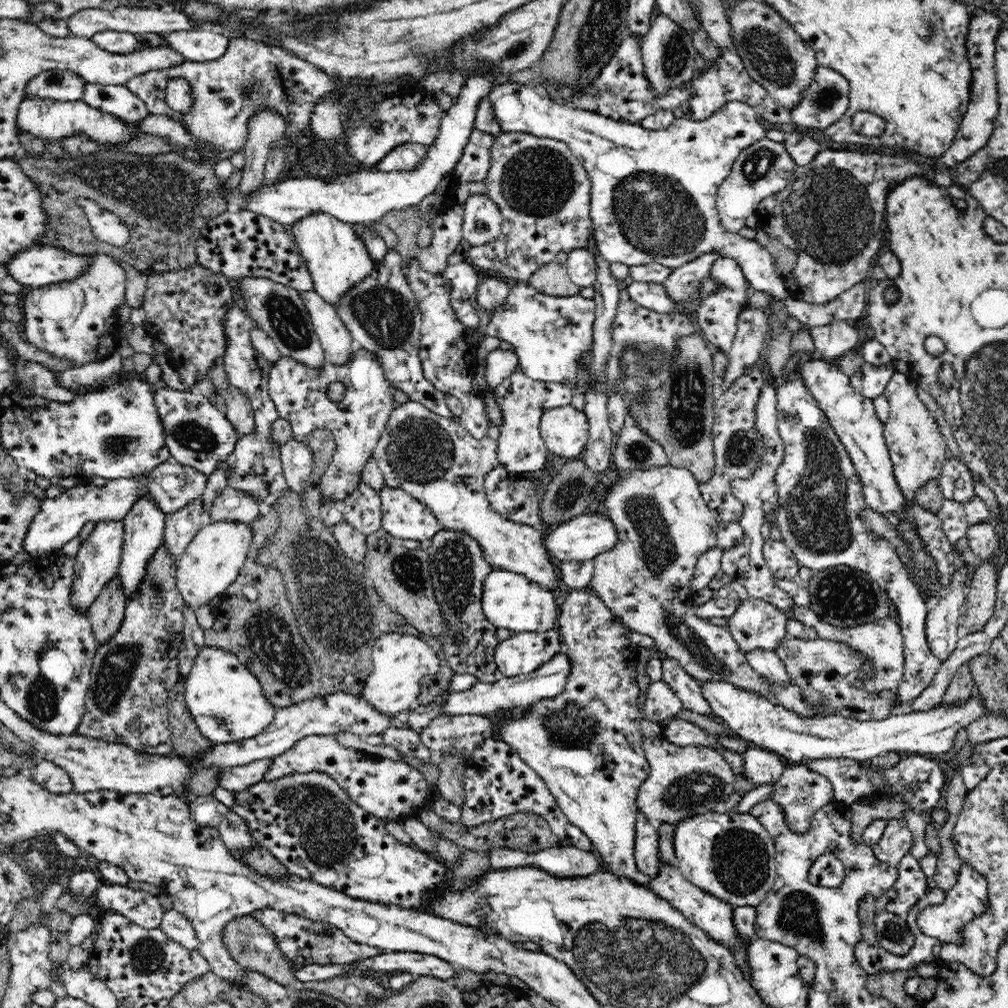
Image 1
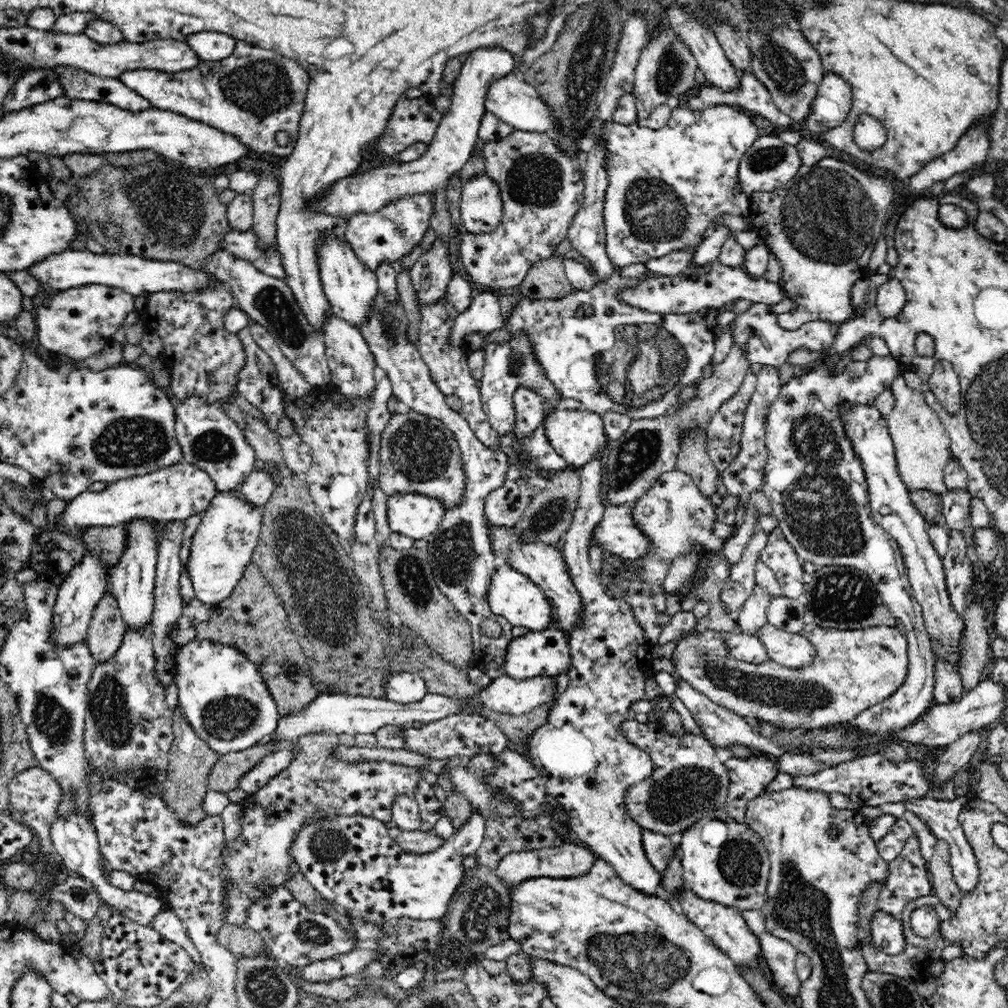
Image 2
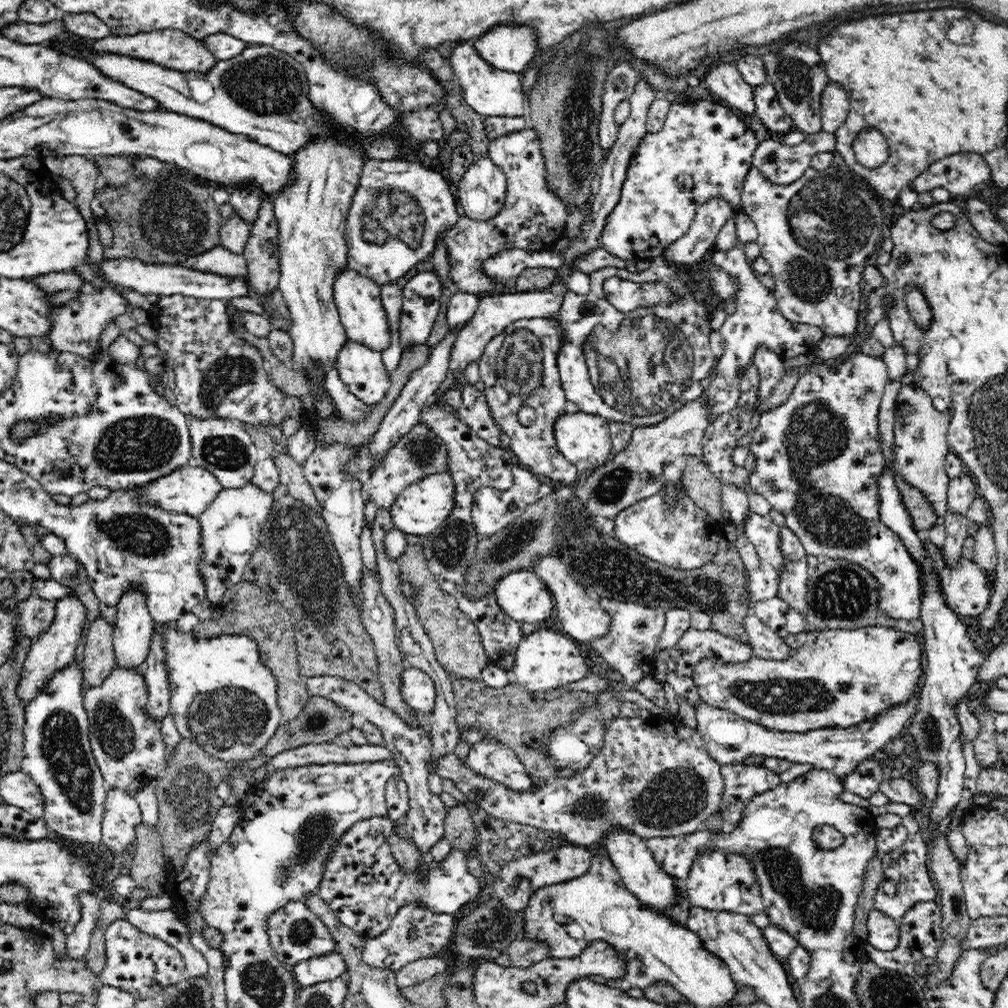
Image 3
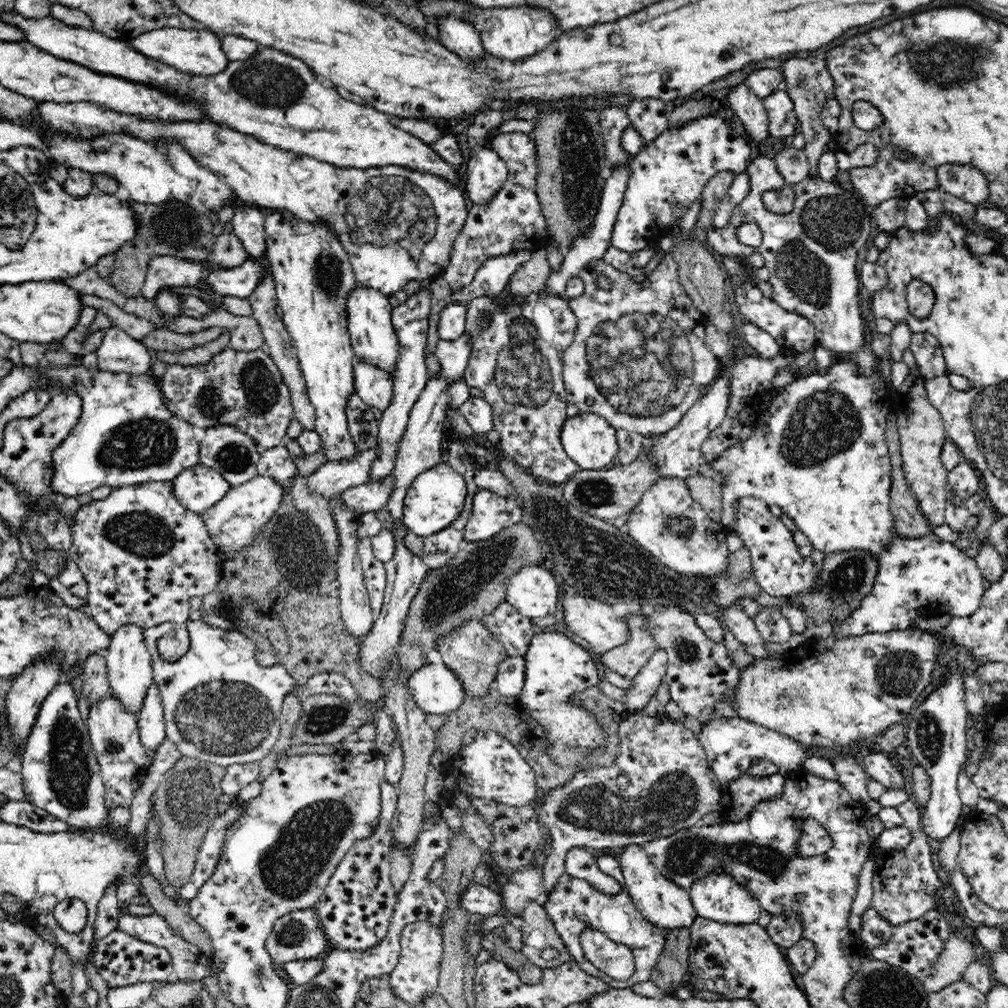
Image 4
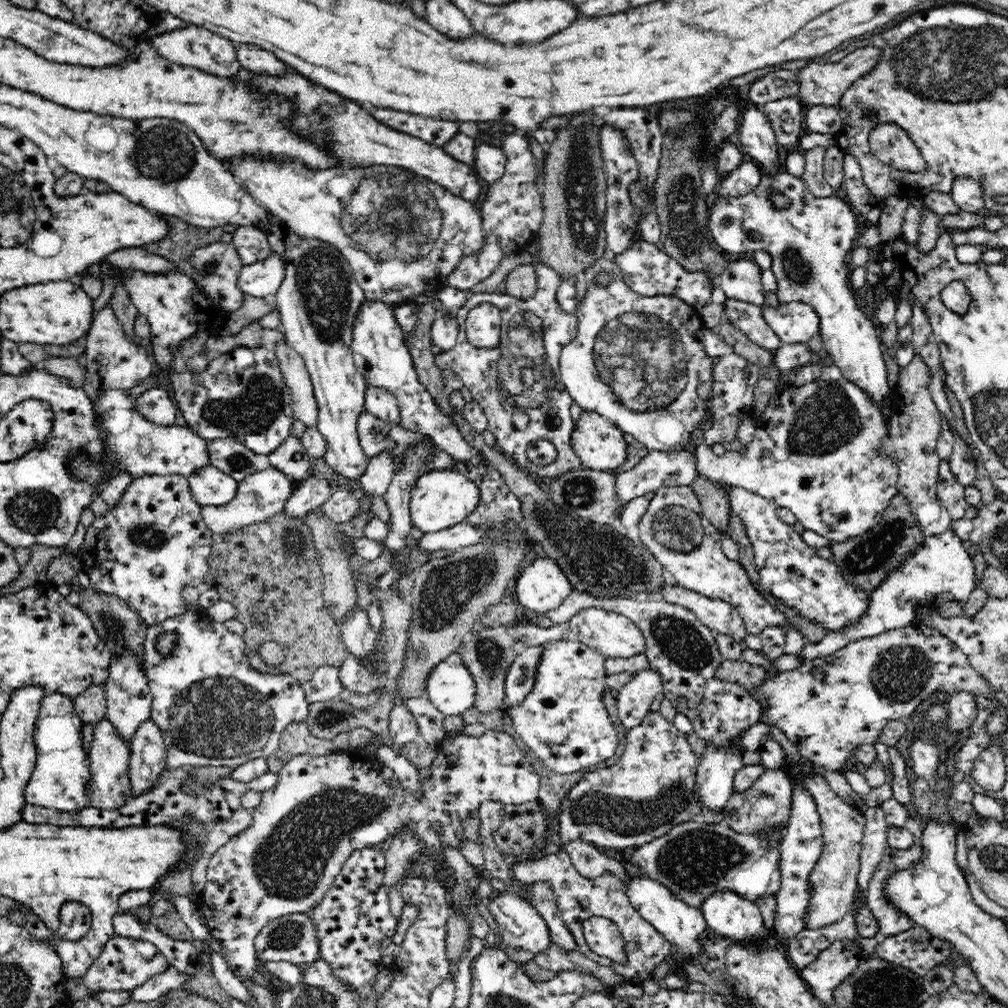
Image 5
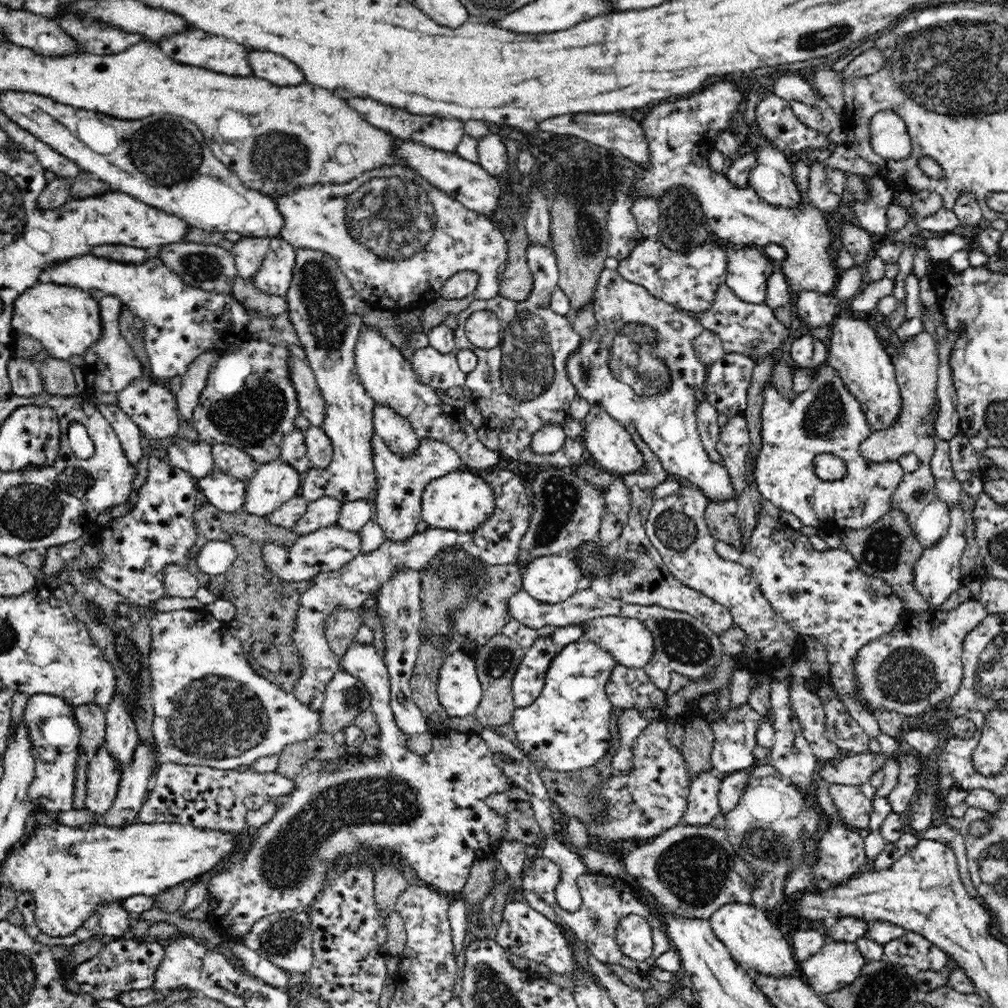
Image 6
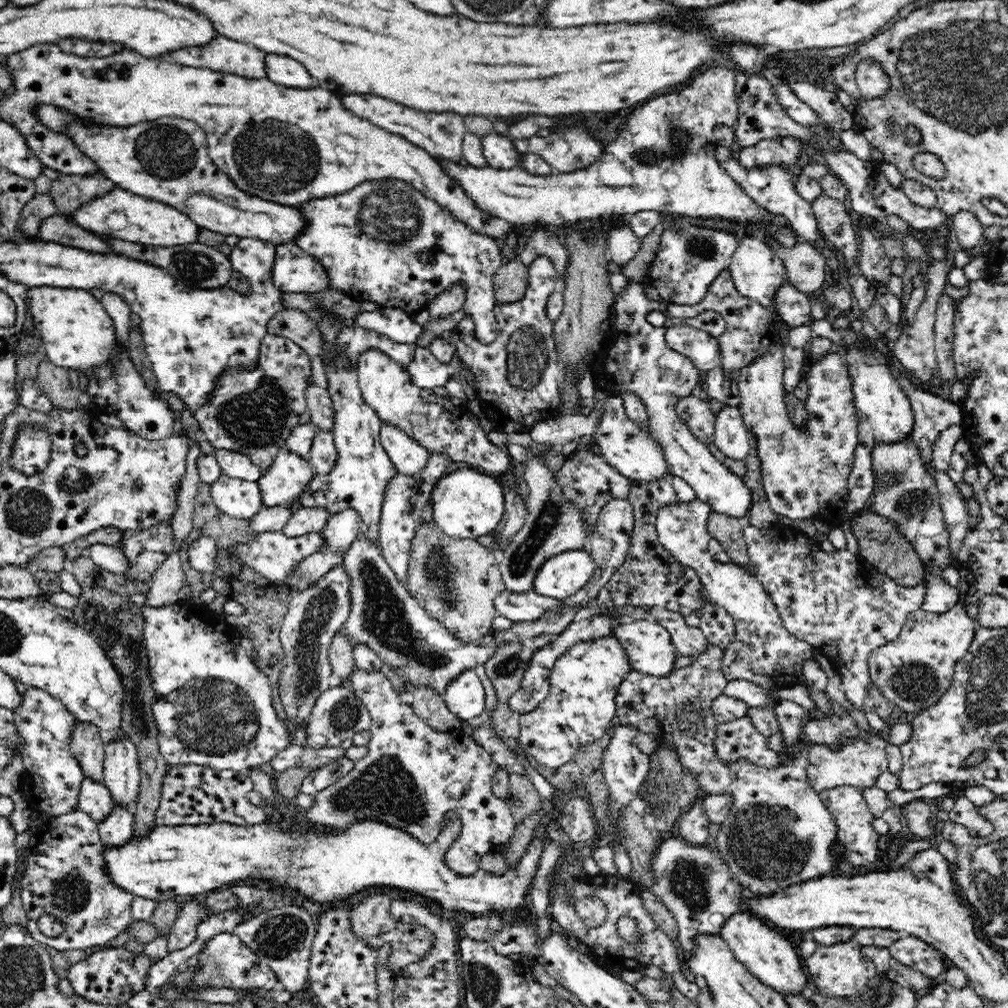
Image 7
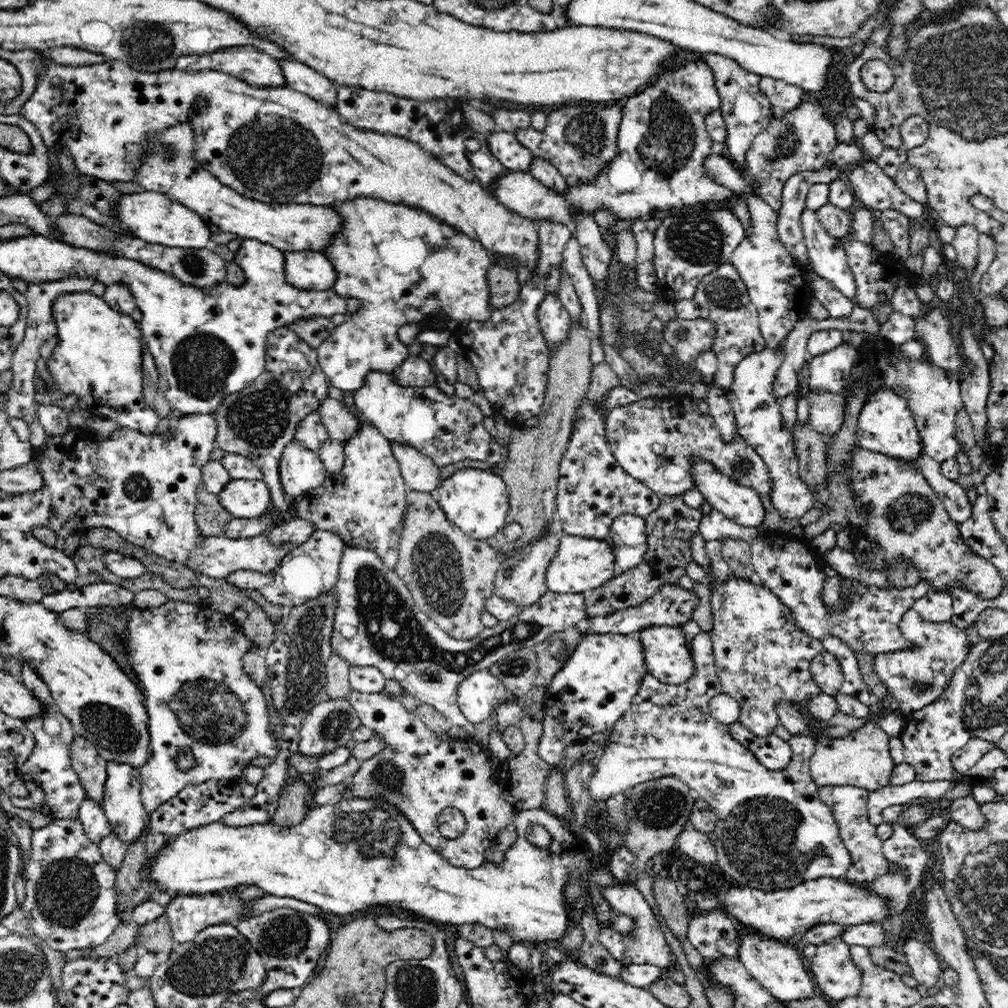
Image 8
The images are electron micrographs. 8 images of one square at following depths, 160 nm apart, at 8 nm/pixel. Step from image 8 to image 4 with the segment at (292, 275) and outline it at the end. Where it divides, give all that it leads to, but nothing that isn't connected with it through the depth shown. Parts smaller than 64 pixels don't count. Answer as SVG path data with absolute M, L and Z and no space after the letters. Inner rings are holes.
M248 258L241 266L232 270L209 270L206 285L220 297L248 299L254 293L254 289L260 286L260 280L266 274L264 268L266 267L258 265L256 260Z

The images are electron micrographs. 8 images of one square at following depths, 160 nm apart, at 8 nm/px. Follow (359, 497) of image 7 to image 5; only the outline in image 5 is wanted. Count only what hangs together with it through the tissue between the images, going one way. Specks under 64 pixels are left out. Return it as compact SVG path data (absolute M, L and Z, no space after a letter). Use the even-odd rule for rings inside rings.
M283 221L270 222L263 231L267 234L271 252L279 254L286 267L286 276L276 292L277 310L280 311L281 324L278 327L286 343L305 362L314 396L318 404L317 429L326 439L326 450L323 460L338 474L342 474L349 480L359 480L366 472L369 458L365 455L360 444L357 424L360 416L364 414L365 394L367 384L364 375L358 372L354 364L352 340L353 326L356 316L360 312L360 306L366 302L366 296L353 277L352 268L345 260L342 253L330 243L318 239L303 239L290 232L288 225Z

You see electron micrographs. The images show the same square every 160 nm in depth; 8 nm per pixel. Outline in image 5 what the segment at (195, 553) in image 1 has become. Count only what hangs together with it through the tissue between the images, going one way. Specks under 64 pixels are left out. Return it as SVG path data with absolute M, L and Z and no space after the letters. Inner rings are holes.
M268 467L266 470L249 474L243 478L237 486L234 498L226 505L201 506L201 515L207 527L214 534L228 534L238 532L244 526L262 523L272 516L284 511L288 497L293 493L296 482L289 479L282 470L276 467Z

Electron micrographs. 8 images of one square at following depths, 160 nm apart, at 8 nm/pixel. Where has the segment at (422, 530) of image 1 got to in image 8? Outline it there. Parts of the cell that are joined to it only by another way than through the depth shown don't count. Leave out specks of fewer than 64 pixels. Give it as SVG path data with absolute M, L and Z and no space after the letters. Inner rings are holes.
M469 467L460 469L441 482L436 499L450 522L470 538L484 541L498 534L498 530L507 524L509 495L503 478L495 471Z

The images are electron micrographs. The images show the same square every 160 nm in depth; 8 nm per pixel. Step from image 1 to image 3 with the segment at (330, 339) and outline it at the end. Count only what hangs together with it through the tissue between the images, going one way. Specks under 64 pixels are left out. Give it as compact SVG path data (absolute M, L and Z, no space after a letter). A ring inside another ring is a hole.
M348 339L336 359L335 369L350 392L366 405L380 403L388 392L389 372L384 366L381 352L357 345Z

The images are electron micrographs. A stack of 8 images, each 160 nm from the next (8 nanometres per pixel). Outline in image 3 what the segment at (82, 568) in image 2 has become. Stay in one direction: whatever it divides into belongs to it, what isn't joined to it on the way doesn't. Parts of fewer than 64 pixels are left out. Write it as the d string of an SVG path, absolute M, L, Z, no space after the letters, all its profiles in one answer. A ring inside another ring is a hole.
M71 594L55 602L54 620L50 627L31 643L16 686L16 698L26 708L28 702L36 696L42 696L47 684L55 674L74 661L74 652L82 638L82 628L86 624L86 608L77 595Z

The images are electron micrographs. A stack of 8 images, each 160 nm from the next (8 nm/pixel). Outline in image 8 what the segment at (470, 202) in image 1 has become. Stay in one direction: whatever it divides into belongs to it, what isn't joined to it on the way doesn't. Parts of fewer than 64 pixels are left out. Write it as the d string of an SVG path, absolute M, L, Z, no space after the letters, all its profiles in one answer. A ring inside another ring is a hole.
M494 130L488 134L487 143L492 154L506 169L529 172L534 156L517 141L514 133Z

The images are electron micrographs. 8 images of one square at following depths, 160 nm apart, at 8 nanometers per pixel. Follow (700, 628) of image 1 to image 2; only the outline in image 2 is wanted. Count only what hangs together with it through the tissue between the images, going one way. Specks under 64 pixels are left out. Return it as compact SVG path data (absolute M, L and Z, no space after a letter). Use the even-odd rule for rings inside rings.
M680 470L662 473L659 480L647 490L638 502L630 504L634 510L634 519L642 527L643 533L651 539L652 552L647 557L632 561L624 561L618 556L603 558L601 573L598 573L604 590L614 598L624 599L634 607L635 618L643 627L644 634L653 643L660 636L661 630L671 621L673 616L666 614L666 595L662 582L668 574L668 566L677 556L693 550L694 546L702 546L704 551L718 552L724 541L713 534L714 522L717 521L712 503L700 493L698 485L692 477ZM619 570L619 577L612 579L612 572ZM807 620L803 630L816 648L808 666L782 666L772 659L762 663L741 662L730 656L723 633L712 629L702 629L697 635L688 631L678 634L670 659L683 681L716 704L741 717L784 729L817 729L847 723L863 710L890 697L907 677L907 635L901 627L880 625L858 630L834 630Z

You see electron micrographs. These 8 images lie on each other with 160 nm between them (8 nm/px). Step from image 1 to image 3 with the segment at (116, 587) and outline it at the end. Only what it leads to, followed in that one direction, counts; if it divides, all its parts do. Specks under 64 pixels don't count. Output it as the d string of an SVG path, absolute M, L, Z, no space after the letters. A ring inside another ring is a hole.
M99 616L91 622L86 632L82 674L88 687L100 686L111 675L116 665L112 646L114 627Z

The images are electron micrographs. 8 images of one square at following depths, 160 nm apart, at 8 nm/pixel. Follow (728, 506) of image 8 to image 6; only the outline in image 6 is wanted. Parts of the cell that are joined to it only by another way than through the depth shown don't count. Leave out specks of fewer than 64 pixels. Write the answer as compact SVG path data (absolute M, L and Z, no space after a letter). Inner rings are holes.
M604 268L596 284L595 298L592 308L596 316L596 330L590 334L589 340L581 340L580 350L568 357L566 363L568 378L575 386L577 395L588 400L590 407L600 404L612 419L628 429L636 429L668 474L686 478L709 500L725 502L736 498L738 494L732 486L728 469L722 463L712 462L696 426L698 402L694 392L703 388L708 366L696 357L692 346L693 341L705 330L702 323L688 311L652 297L648 290L638 283L628 282L617 270ZM635 322L648 323L652 325L652 330L660 330L659 342L653 346L651 355L662 360L671 377L668 389L647 398L637 396L628 383L616 380L608 366L612 340L616 334L620 334L620 330Z

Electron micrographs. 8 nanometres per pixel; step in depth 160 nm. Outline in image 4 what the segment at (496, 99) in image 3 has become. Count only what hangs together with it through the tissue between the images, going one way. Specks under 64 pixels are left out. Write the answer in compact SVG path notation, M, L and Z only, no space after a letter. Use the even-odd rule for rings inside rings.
M448 14L450 18L440 20L440 38L442 44L448 46L448 50L456 50L456 54L460 54L460 58L468 58L474 60L480 58L482 54L486 54L482 46L481 38L476 27L468 20L452 18L454 14Z

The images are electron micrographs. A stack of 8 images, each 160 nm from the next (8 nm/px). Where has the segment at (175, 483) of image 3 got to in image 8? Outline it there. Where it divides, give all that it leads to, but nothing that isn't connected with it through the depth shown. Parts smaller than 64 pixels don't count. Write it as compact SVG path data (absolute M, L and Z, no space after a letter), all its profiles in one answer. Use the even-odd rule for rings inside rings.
M230 479L219 496L233 518L258 518L271 502L270 489L263 480Z

